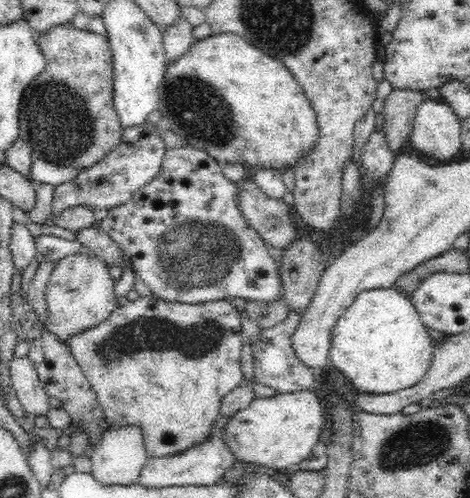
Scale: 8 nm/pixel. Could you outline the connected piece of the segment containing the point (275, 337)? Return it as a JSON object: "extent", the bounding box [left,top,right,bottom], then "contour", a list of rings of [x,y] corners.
{"extent":[253,309,316,394],"contour":[[[289,309],[284,321],[274,325],[272,328],[262,329],[260,343],[253,345],[253,366],[255,367],[255,381],[273,389],[276,394],[294,393],[298,391],[308,391],[314,387],[316,372],[310,367],[302,365],[294,355],[291,348],[291,333],[298,327],[303,313],[300,310]]]}

